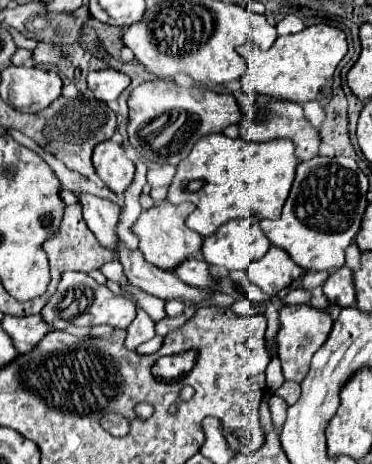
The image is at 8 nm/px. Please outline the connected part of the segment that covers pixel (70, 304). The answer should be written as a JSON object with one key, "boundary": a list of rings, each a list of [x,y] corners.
{"boundary":[[[75,271],[63,275],[57,287],[57,293],[41,311],[43,321],[51,323],[55,329],[67,329],[69,325],[75,325],[75,327],[113,325],[113,327],[125,329],[135,319],[135,315],[137,315],[137,309],[131,299],[109,291],[105,285],[99,285],[97,281],[93,281],[87,273],[75,273]]]}

